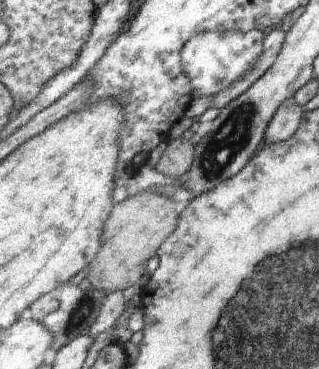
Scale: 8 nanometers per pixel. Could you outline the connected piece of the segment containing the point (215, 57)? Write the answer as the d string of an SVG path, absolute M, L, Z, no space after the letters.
M254 29L242 31L206 31L194 35L182 49L183 69L187 72L193 86L193 94L215 97L221 90L241 79L257 65L267 34Z

